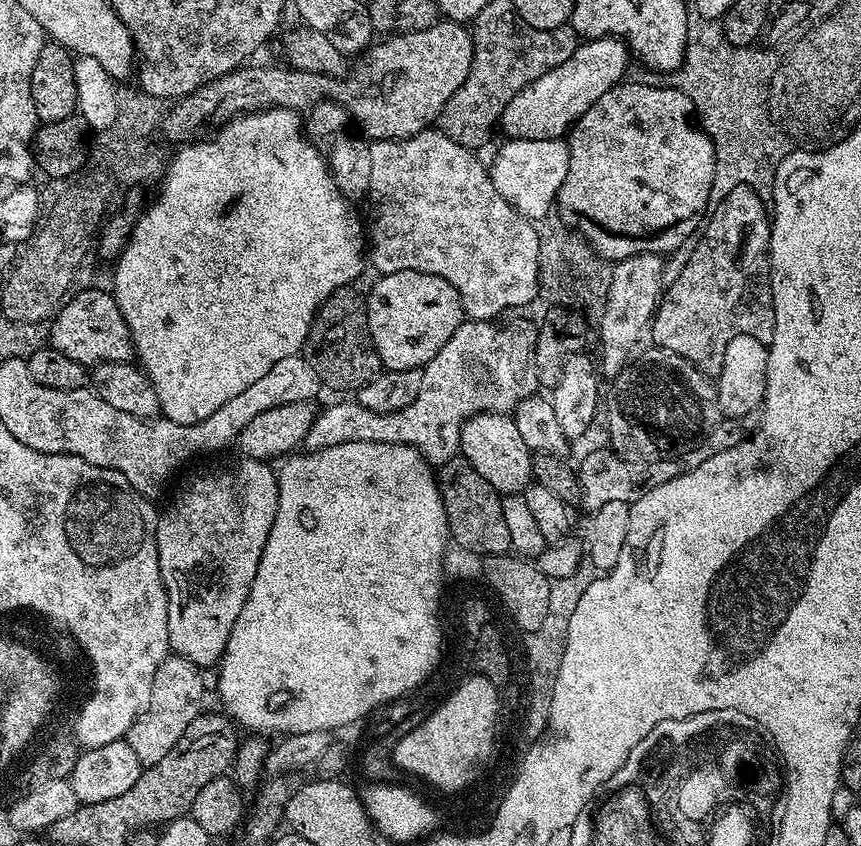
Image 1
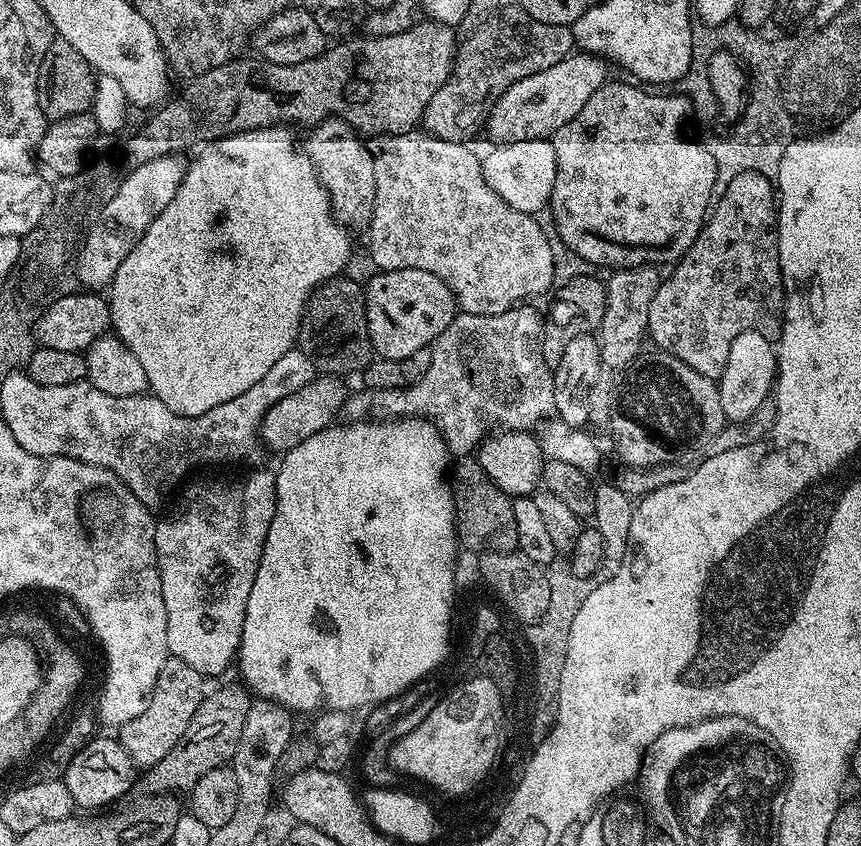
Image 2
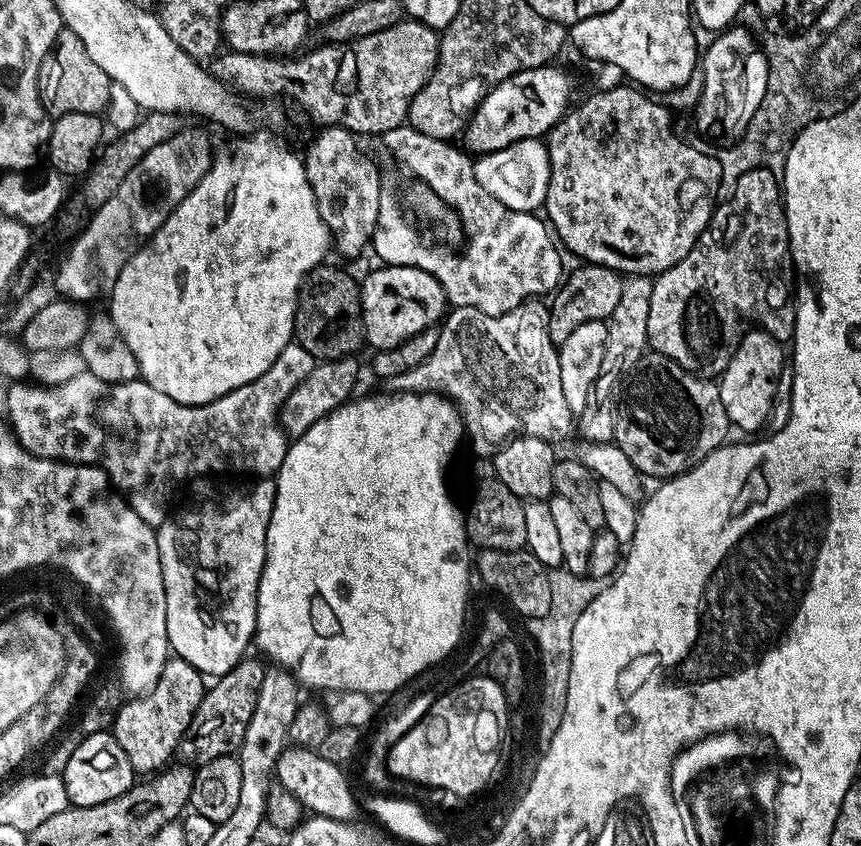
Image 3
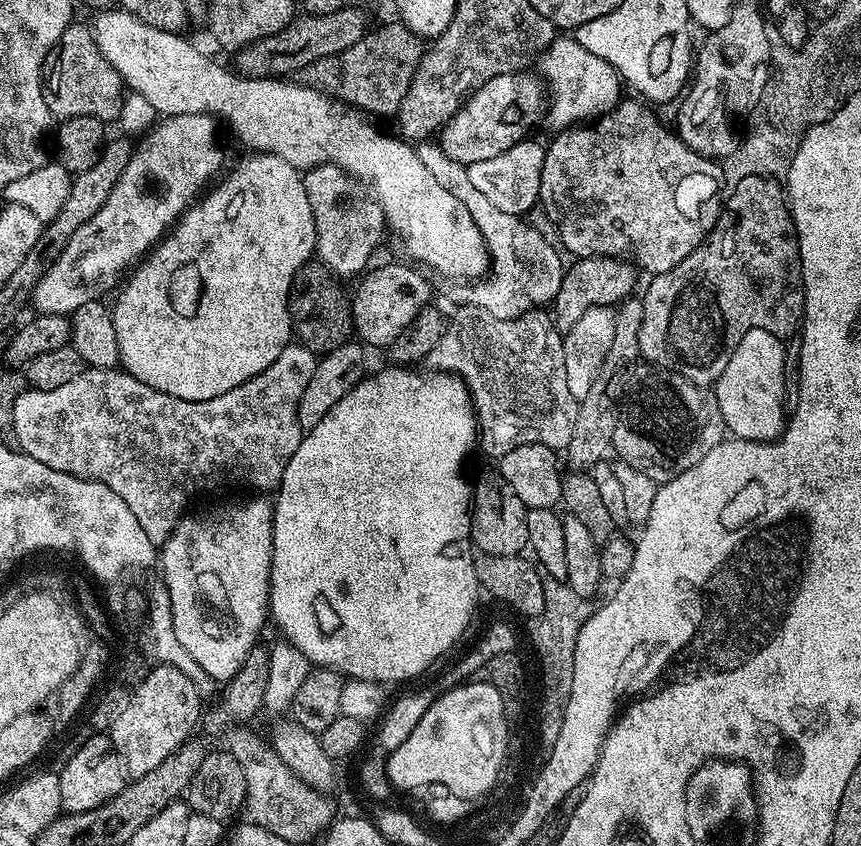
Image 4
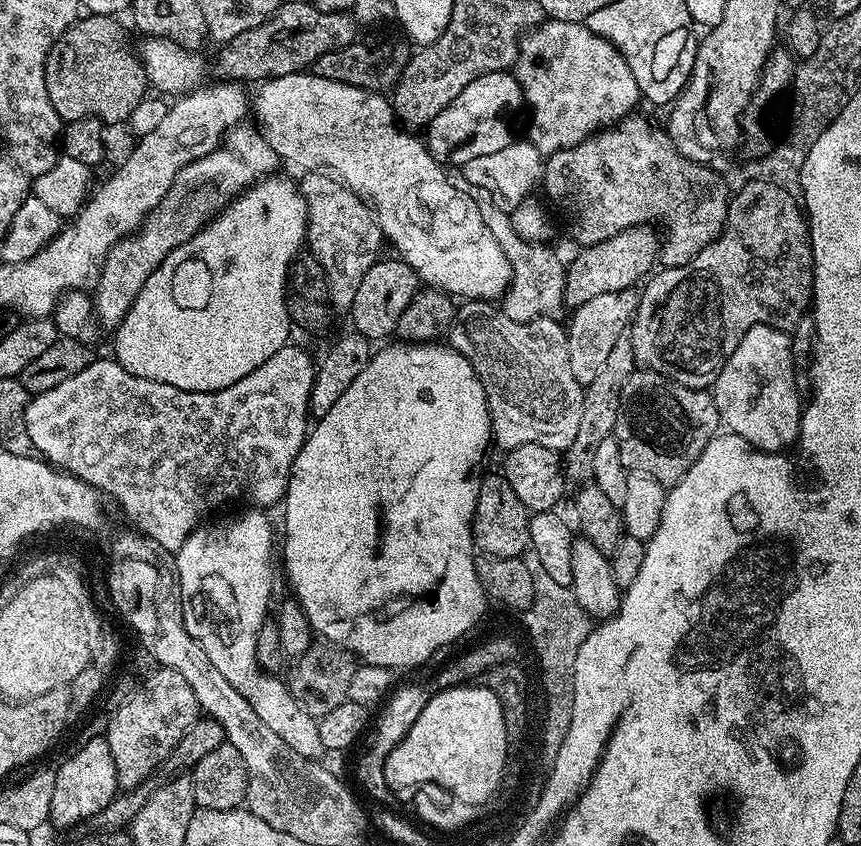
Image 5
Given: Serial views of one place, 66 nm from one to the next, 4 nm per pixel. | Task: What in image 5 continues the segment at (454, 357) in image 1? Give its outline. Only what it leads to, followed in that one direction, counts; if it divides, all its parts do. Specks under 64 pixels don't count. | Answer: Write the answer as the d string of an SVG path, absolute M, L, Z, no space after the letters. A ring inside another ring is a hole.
M465 300L456 309L446 340L458 354L462 354L474 366L476 376L482 382L488 413L492 419L492 440L503 450L518 446L537 444L563 454L578 435L578 426L582 423L584 388L572 369L568 334L559 319L545 318L530 322L514 322L506 318L503 311L496 312L487 300Z

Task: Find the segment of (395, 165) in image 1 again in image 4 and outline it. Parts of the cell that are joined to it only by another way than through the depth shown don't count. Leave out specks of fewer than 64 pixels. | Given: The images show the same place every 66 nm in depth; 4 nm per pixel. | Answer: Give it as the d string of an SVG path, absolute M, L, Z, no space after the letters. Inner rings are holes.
M420 142L415 145L415 150L426 170L430 170L430 174L438 178L439 184L446 186L446 190L462 201L466 210L470 210L470 218L474 218L484 245L488 247L490 271L481 279L457 283L452 292L453 305L478 306L486 310L486 314L494 314L494 318L507 320L551 305L562 286L566 271L565 261L560 261L561 253L557 245L552 245L534 225L527 224L527 219L506 214L506 210L498 210L490 198L484 197L470 183L467 167L454 162L454 158L446 158L439 143Z

